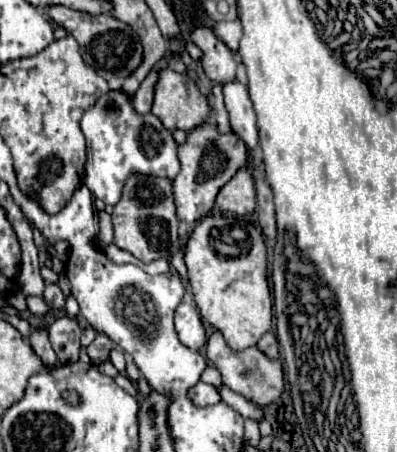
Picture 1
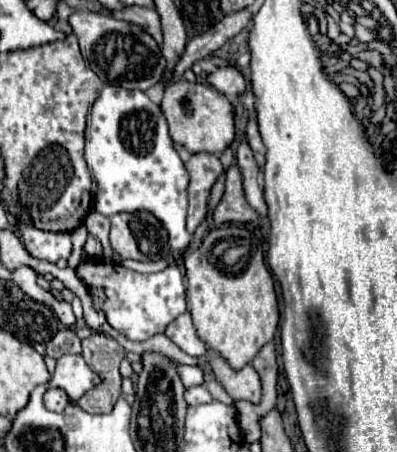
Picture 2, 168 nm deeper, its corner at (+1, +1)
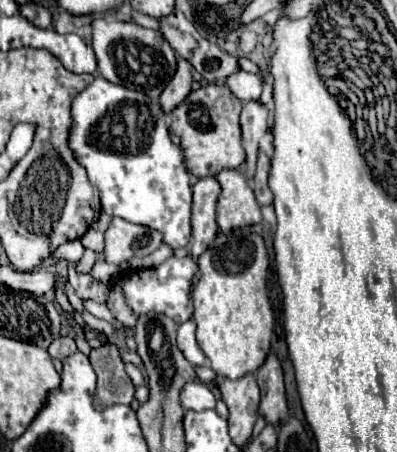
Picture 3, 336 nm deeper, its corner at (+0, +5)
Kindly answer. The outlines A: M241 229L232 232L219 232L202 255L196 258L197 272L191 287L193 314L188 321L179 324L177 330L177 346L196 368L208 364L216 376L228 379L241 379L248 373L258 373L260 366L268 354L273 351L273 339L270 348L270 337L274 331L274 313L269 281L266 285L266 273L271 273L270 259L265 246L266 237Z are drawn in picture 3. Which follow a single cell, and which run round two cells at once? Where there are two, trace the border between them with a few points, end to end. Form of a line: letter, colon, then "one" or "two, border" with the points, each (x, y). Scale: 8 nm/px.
A: two, border (190, 318), (196, 325), (195, 339), (208, 363)

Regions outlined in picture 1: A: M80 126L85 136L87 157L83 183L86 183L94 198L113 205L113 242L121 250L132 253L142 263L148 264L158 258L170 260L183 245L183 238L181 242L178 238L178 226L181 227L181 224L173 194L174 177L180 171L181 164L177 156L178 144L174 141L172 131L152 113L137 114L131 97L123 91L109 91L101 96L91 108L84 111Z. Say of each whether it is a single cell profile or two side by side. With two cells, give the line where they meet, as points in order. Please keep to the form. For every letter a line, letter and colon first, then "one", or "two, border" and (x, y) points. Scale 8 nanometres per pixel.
A: two, border (173, 180), (165, 176), (133, 171), (125, 179), (120, 197), (115, 205)

